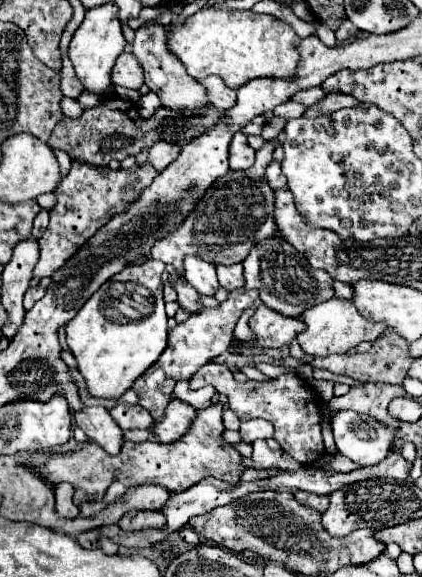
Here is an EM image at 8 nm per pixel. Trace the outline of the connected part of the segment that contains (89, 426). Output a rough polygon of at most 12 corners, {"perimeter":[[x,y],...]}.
{"perimeter":[[105,407],[73,413],[77,427],[107,453],[121,451],[123,433]]}

